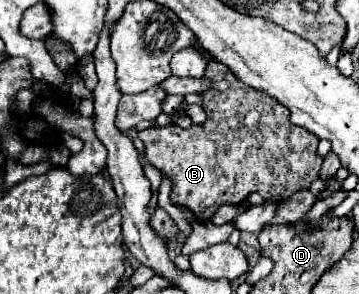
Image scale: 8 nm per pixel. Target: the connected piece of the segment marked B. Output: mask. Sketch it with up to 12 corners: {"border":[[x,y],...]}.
{"border":[[206,60],[204,124],[138,132],[212,220],[250,194],[318,180],[318,136],[266,92]]}

